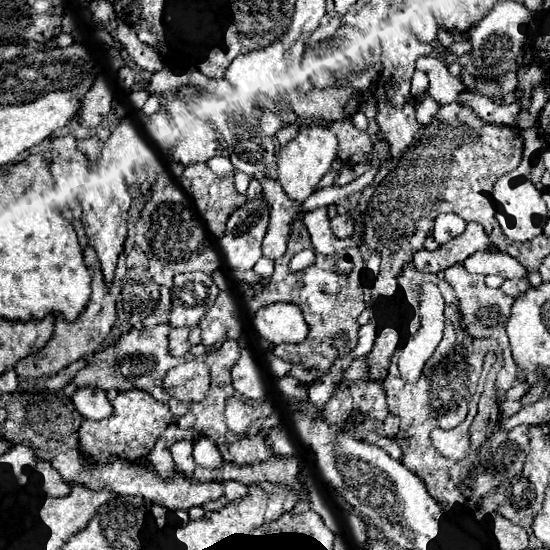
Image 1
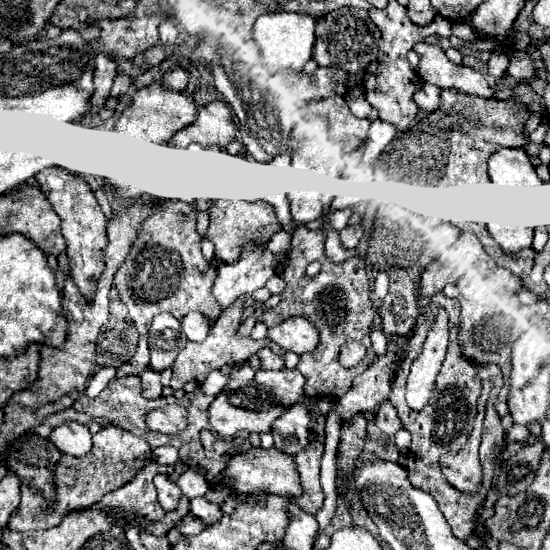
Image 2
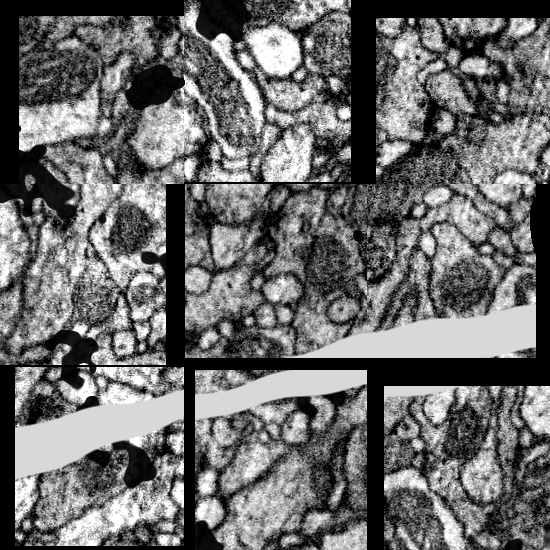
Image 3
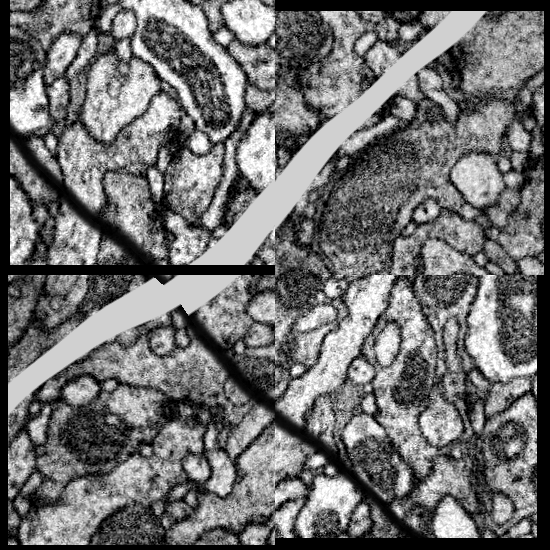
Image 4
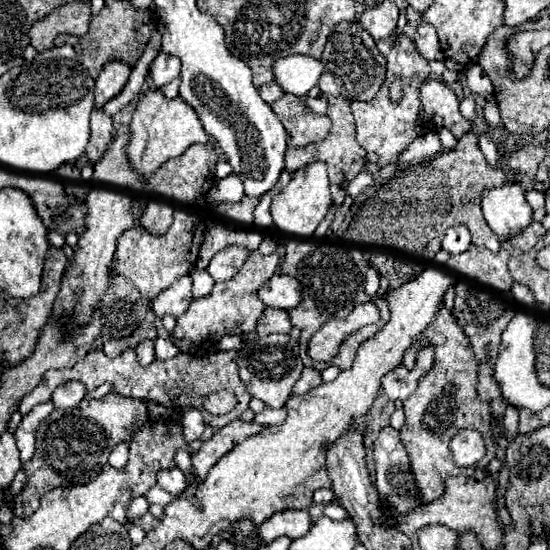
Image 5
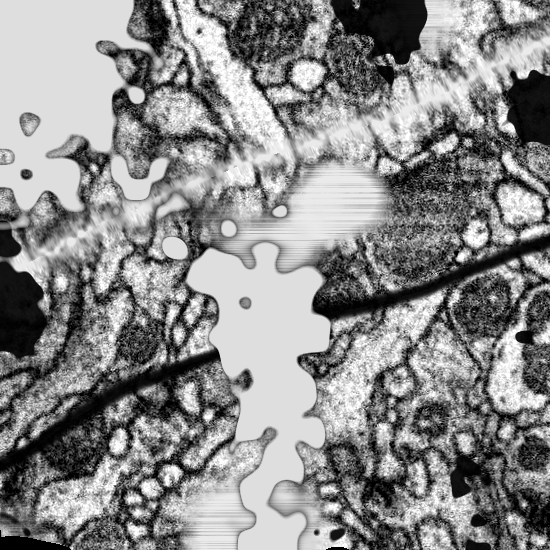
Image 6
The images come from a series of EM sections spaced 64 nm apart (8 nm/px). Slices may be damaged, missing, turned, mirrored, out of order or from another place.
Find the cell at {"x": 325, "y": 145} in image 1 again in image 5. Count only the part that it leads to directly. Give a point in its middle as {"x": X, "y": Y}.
{"x": 298, "y": 210}

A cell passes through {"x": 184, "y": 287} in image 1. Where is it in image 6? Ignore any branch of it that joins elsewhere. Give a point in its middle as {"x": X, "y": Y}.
{"x": 192, "y": 312}

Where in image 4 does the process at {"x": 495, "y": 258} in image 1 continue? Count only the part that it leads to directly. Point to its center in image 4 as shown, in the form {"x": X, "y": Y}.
{"x": 495, "y": 253}

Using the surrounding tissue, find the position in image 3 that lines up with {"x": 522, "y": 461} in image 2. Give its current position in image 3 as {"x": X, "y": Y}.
{"x": 539, "y": 464}

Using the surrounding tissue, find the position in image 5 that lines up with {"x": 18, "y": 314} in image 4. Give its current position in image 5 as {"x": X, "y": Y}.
{"x": 27, "y": 333}

